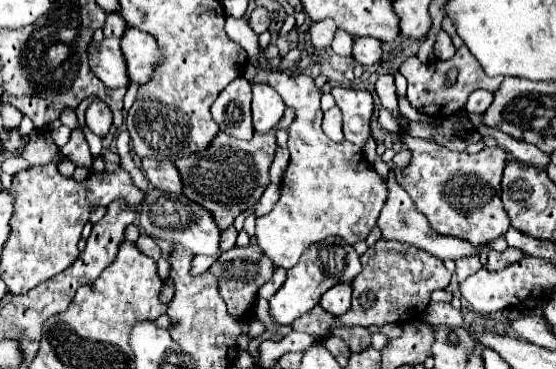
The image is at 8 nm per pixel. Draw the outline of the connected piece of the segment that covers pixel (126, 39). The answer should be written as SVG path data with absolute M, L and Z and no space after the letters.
M126 29L122 37L122 49L124 57L128 61L128 75L134 83L146 83L156 73L156 67L162 63L164 53L156 41L146 31L140 29Z

